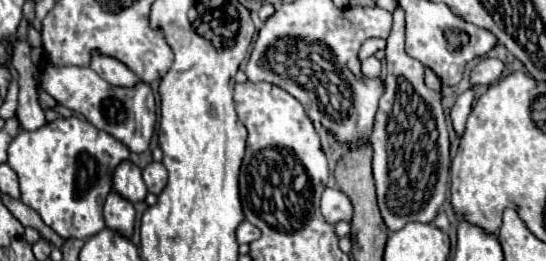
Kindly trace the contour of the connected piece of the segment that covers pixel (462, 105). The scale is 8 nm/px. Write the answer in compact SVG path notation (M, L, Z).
M467 89L465 93L461 93L451 109L451 121L453 121L453 127L457 131L457 135L463 135L465 131L465 119L471 111L471 105L473 105L473 99L475 99L475 91L473 89Z

